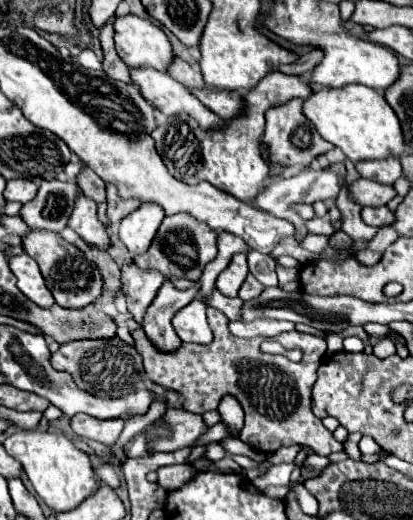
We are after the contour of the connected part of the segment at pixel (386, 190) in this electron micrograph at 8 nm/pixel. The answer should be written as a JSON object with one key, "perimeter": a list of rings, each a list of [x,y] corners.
{"perimeter":[[[360,178],[350,184],[350,194],[356,202],[360,202],[360,206],[384,206],[396,196],[396,190],[394,186]]]}

